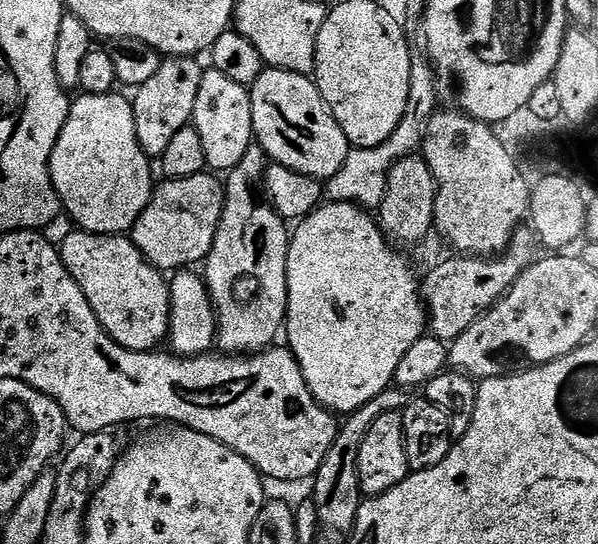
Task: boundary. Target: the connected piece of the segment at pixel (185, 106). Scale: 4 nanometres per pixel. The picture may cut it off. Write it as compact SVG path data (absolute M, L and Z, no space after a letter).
M175 56L163 59L160 70L156 70L153 78L148 78L148 82L140 85L132 96L134 106L134 117L136 118L136 138L140 142L142 149L151 158L161 158L164 150L168 150L168 145L172 142L175 134L180 134L193 121L196 110L196 94L200 94L200 82L202 81L203 65L198 65L199 61L193 56Z

